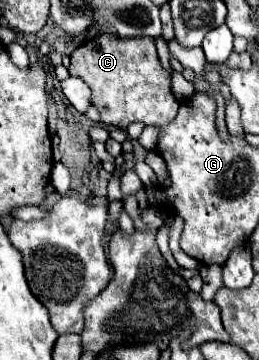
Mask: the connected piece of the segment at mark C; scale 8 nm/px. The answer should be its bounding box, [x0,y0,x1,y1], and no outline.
[68,35,180,129]

